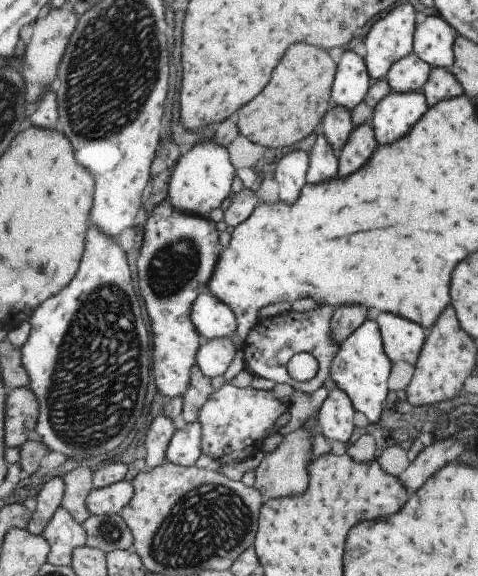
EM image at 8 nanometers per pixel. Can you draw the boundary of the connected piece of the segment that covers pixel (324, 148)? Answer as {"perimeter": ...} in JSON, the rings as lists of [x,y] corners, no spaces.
{"perimeter":[[[324,134],[317,135],[309,149],[309,162],[305,181],[319,184],[337,175],[337,152],[328,143]]]}

